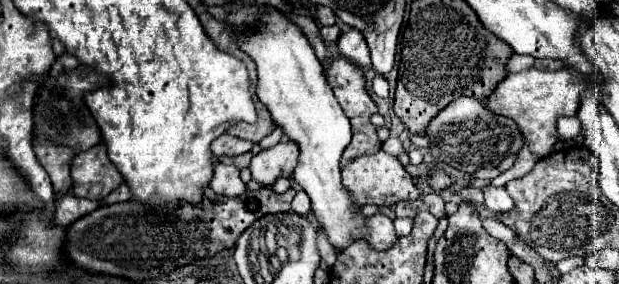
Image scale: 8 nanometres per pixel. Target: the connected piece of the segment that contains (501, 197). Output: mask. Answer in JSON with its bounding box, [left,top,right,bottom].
[482,185,514,213]

